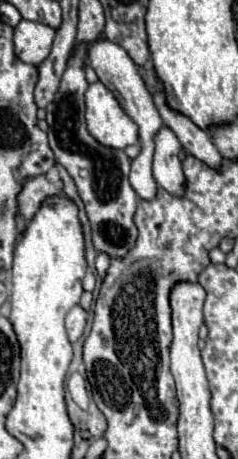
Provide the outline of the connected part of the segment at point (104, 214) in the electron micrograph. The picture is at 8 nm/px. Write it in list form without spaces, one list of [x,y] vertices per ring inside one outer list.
[[[80,43],[68,59],[54,101],[46,107],[46,121],[50,125],[48,139],[50,139],[50,149],[56,155],[56,161],[66,167],[66,171],[70,173],[70,177],[78,187],[80,199],[86,207],[92,225],[94,247],[98,251],[106,251],[110,257],[124,257],[132,249],[138,237],[138,229],[134,225],[138,195],[128,183],[130,159],[126,157],[126,153],[122,149],[110,149],[98,143],[86,129],[84,93],[88,89],[88,81],[84,77],[84,57],[86,57],[86,43]]]

